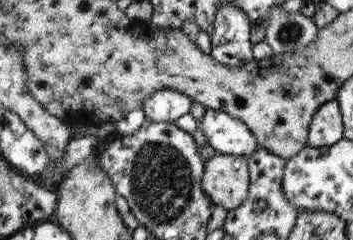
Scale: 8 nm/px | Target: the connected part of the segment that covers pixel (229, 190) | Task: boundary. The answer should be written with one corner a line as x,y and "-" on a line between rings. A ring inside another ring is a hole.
216,154
204,162
201,187
214,207
221,205
228,211
238,211
240,205
248,196
249,184
248,158
246,156

